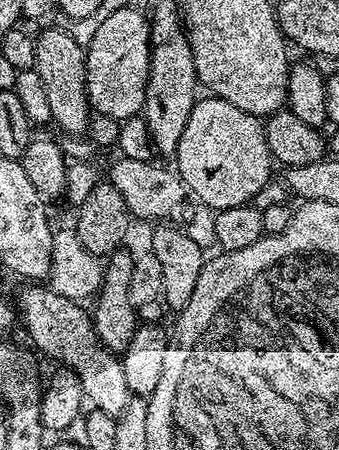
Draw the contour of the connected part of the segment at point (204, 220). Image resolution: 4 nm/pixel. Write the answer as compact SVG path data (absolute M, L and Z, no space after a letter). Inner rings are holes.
M116 158L112 165L107 181L122 195L127 208L134 218L155 219L157 223L168 223L182 229L187 237L197 242L204 249L213 247L216 237L214 210L205 206L188 192L178 170L170 166L161 167L153 161L137 161L133 158Z

